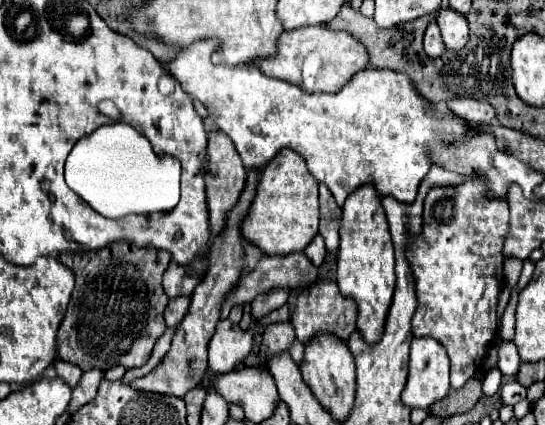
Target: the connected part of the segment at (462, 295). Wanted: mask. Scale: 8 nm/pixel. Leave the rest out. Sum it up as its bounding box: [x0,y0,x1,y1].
[404,181,508,389]

